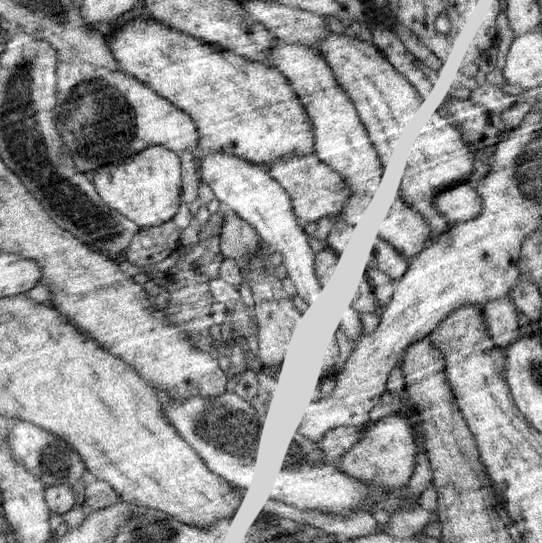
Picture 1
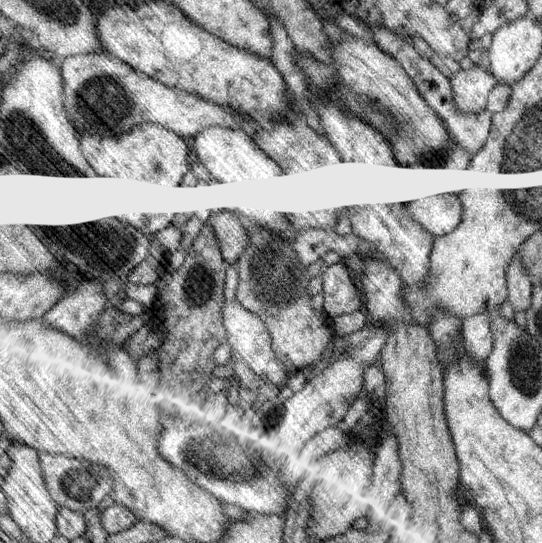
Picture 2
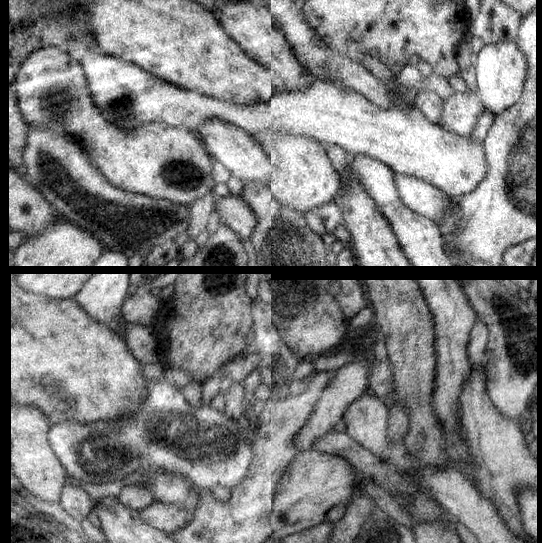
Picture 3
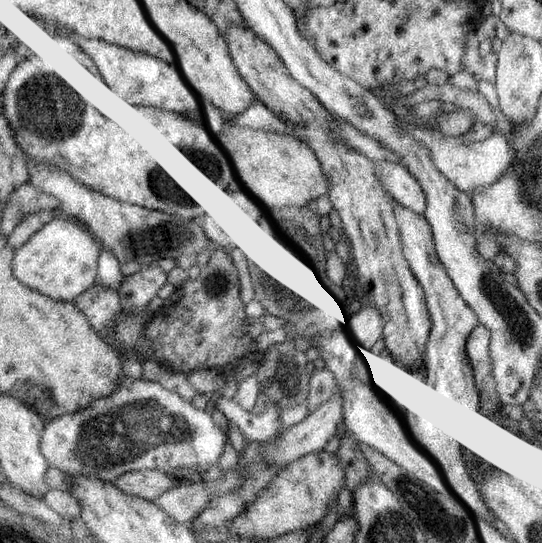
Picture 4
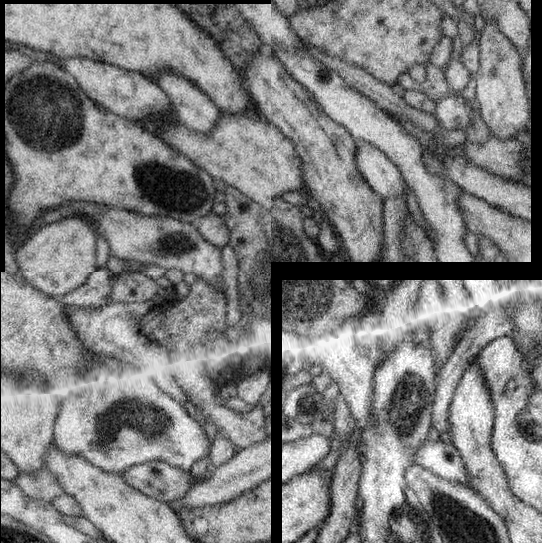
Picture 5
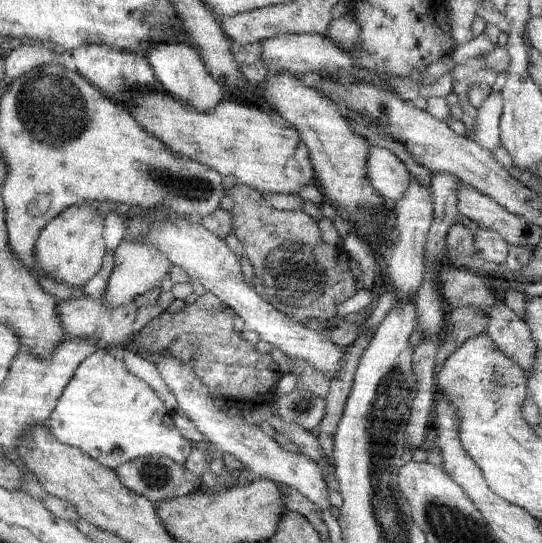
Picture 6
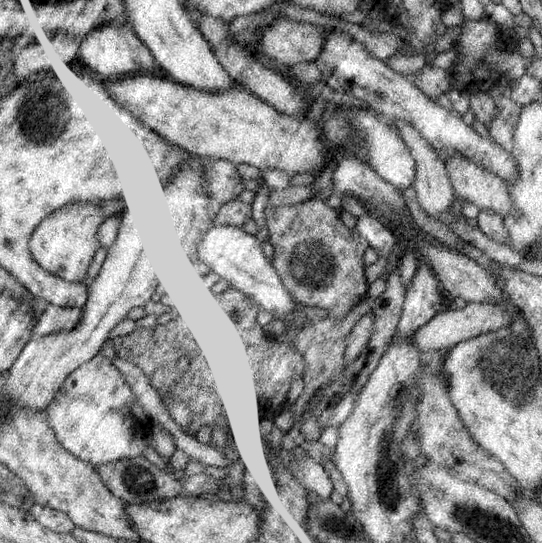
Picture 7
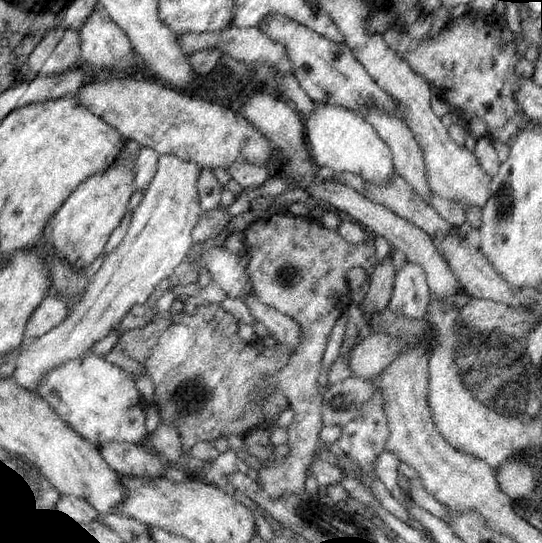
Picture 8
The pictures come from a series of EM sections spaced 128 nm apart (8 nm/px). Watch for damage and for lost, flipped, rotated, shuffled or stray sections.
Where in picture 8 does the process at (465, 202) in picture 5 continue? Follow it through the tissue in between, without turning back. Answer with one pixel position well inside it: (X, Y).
(453, 173)

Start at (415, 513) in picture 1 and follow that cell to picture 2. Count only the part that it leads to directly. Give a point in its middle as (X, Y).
(351, 542)

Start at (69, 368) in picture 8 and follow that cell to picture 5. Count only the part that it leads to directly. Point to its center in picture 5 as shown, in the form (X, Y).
(120, 420)

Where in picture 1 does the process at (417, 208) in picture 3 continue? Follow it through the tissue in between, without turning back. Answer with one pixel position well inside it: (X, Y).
(459, 203)

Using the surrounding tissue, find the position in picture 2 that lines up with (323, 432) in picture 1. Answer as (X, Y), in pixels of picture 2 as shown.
(298, 440)

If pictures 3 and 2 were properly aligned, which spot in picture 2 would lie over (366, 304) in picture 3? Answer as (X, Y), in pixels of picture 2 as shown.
(358, 309)

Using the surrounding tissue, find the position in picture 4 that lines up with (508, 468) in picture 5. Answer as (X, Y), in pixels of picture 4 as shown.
(469, 482)

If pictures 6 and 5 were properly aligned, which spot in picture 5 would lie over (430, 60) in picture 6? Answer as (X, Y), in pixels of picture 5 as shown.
(411, 52)

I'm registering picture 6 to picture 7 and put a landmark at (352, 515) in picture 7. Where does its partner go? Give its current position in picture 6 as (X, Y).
(349, 516)

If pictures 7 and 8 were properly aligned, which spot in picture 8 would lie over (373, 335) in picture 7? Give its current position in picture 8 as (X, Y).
(356, 343)

